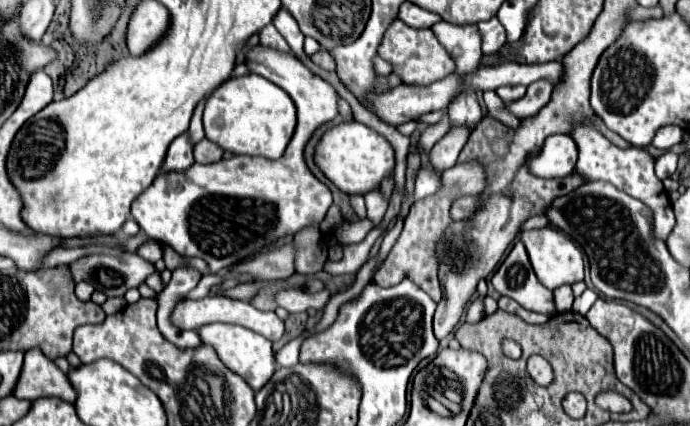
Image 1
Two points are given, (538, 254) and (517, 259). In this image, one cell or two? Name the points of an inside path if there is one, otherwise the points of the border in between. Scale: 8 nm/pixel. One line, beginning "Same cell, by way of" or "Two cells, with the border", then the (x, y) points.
Two cells, with the border (521, 240), (527, 250), (527, 255), (536, 277), (539, 278), (539, 281), (547, 289), (554, 290)

